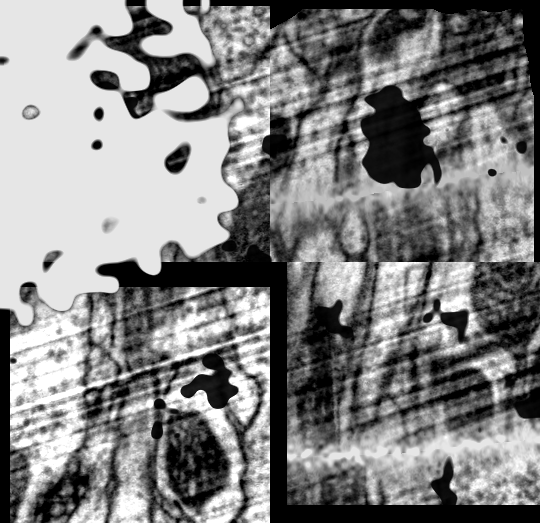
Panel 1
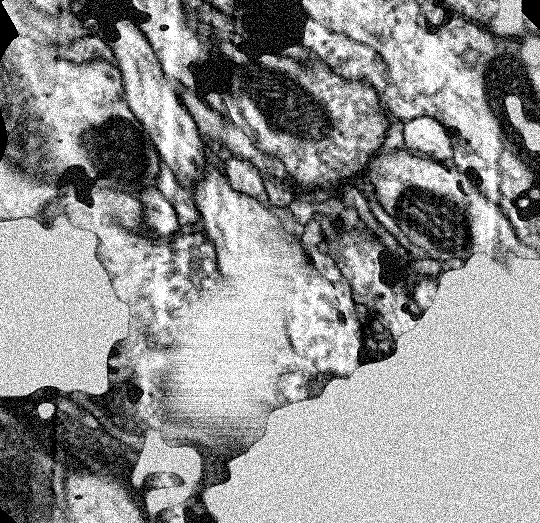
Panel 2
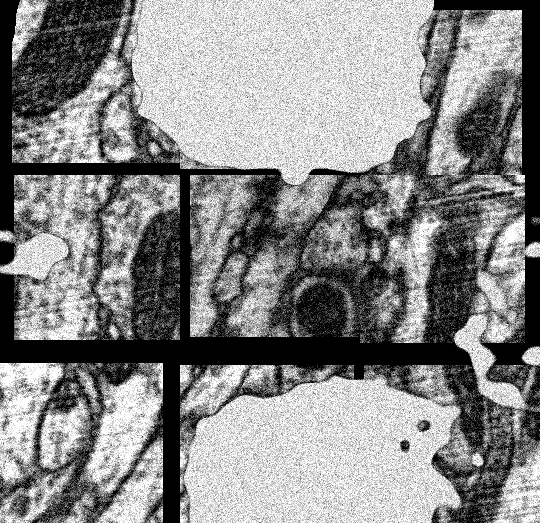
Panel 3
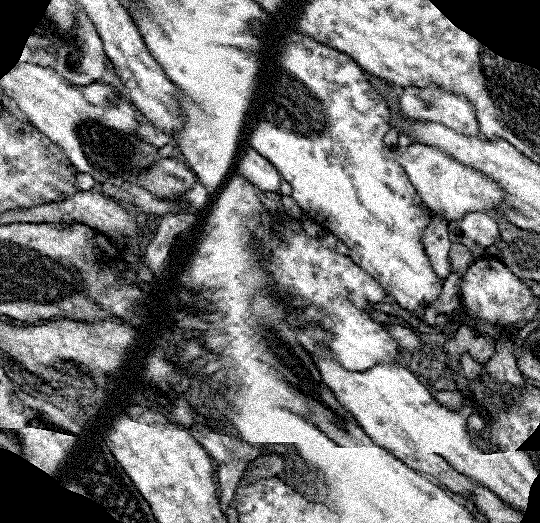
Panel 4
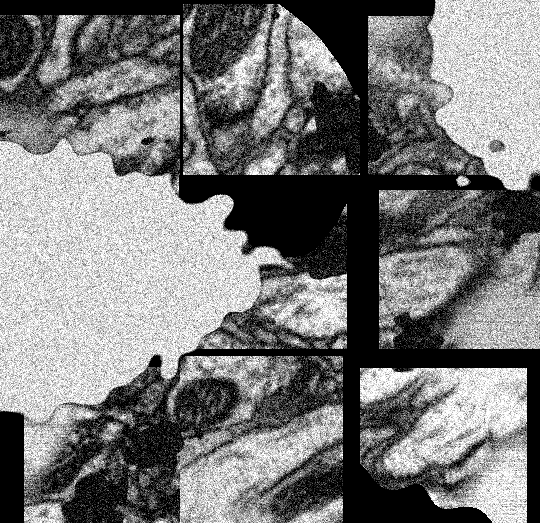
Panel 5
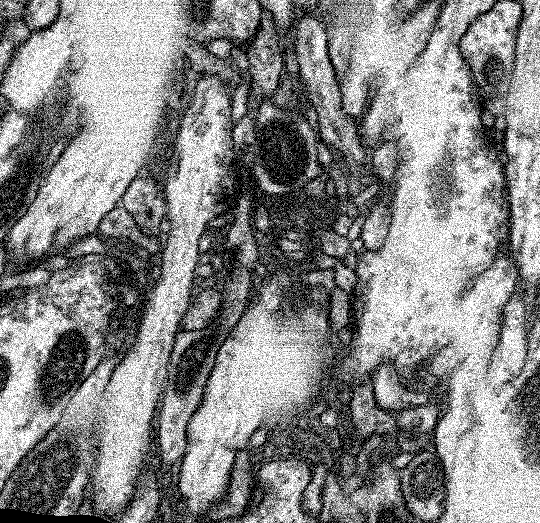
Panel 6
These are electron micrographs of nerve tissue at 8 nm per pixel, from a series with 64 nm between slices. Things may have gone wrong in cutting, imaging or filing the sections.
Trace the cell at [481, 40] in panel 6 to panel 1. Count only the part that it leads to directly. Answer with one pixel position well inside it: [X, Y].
[443, 112]

